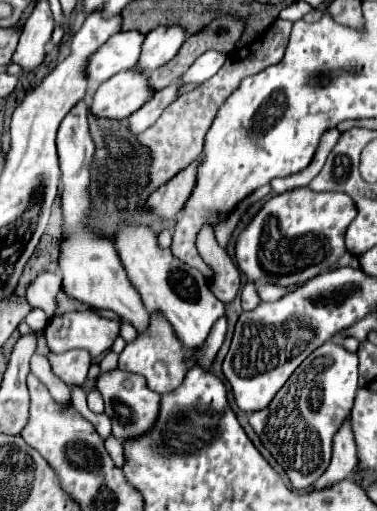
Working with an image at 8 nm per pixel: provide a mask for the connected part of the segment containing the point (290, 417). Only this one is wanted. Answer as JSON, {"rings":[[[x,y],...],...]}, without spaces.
{"rings":[[[335,341],[315,349],[277,391],[271,405],[249,415],[249,423],[261,437],[265,449],[285,469],[295,489],[309,489],[327,469],[331,441],[343,419],[349,415],[357,393],[359,357]]]}

